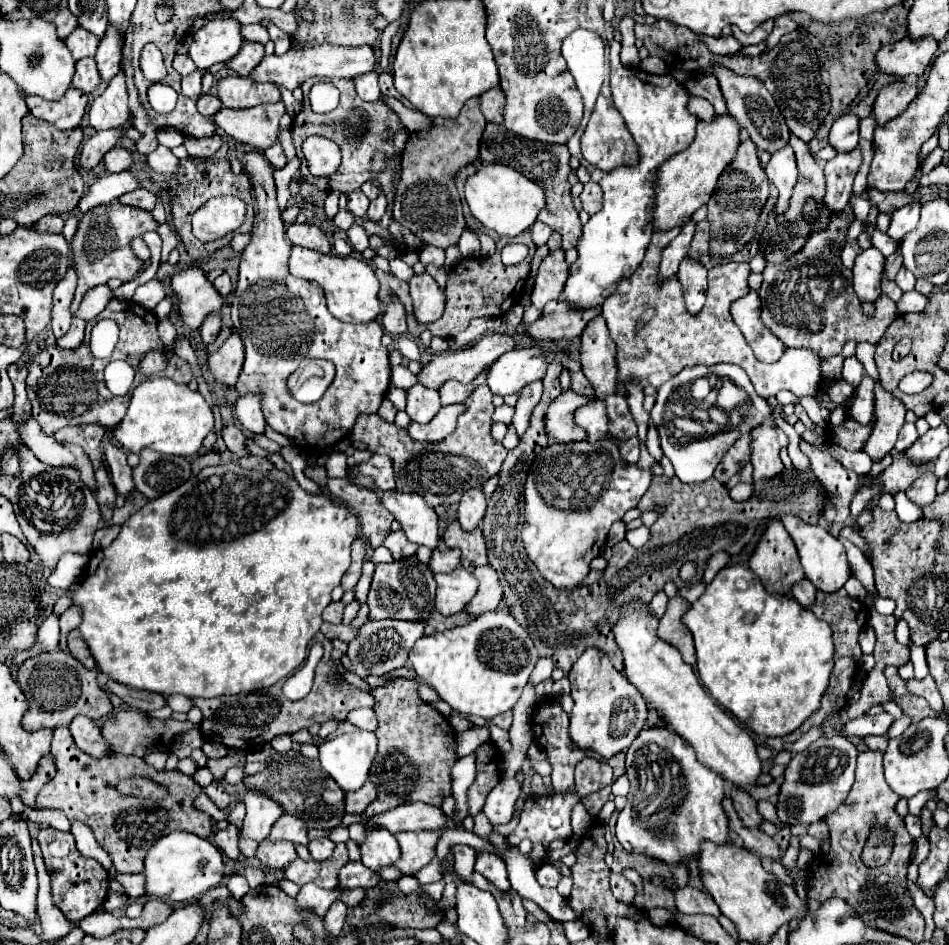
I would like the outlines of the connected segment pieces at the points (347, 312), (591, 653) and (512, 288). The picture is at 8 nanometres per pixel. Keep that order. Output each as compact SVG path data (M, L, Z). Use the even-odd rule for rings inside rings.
M292 246L290 254L290 272L298 278L316 282L326 292L330 314L342 322L352 324L366 324L376 320L382 314L382 302L378 298L378 278L366 260L358 260L352 256L332 256L332 254L318 254L308 248Z
M588 648L572 666L570 674L574 708L570 712L570 738L578 748L594 750L602 758L626 752L646 724L648 708L640 692L610 664L610 658L596 648Z
M526 230L518 238L506 238L506 236L492 234L492 232L488 232L488 234L494 236L496 254L490 256L490 258L462 258L448 272L448 284L446 284L448 302L446 302L446 310L444 310L444 314L442 314L440 320L436 320L432 324L420 324L420 332L422 330L430 330L432 336L440 336L444 340L454 338L456 334L460 334L462 330L468 328L468 324L470 324L472 318L480 318L480 316L504 316L522 298L522 290L524 290L526 278L530 274L530 260L532 260L532 254L536 250L536 246L534 246L534 242L530 238L530 232ZM514 240L526 244L530 248L530 252L528 252L528 256L520 264L516 264L516 266L504 266L500 262L500 250L506 244L512 244Z

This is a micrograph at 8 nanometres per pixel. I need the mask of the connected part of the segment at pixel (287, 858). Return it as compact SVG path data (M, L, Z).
M264 840L258 844L256 850L256 858L268 866L268 868L286 868L292 860L298 858L294 844L292 842L272 842L272 840Z

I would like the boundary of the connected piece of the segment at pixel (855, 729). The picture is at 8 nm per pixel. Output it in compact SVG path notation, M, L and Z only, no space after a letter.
M886 712L876 714L876 716L860 716L856 720L850 720L844 726L844 734L854 734L854 736L868 736L868 734L876 734L876 736L886 736L888 728L892 726L894 718Z

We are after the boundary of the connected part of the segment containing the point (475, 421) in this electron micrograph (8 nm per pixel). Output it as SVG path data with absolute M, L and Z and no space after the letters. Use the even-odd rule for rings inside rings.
M478 386L464 404L466 412L458 418L458 428L440 442L416 442L410 438L406 428L398 428L394 422L390 424L378 414L364 414L356 418L356 426L350 436L352 440L366 442L370 452L390 456L398 482L426 482L428 506L450 506L460 502L460 488L464 494L464 490L484 484L500 470L506 458L504 446L494 442L490 434L490 420L494 412L490 388Z

